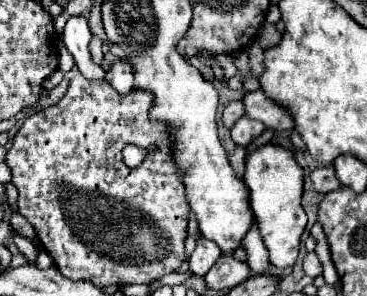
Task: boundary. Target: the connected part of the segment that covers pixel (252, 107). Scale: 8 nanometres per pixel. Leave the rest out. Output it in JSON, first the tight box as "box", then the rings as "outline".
{"box":[242,91,292,131],"outline":[[[252,91],[242,97],[248,119],[262,121],[268,129],[284,131],[292,129],[292,117],[274,101],[270,101],[262,91]]]}

